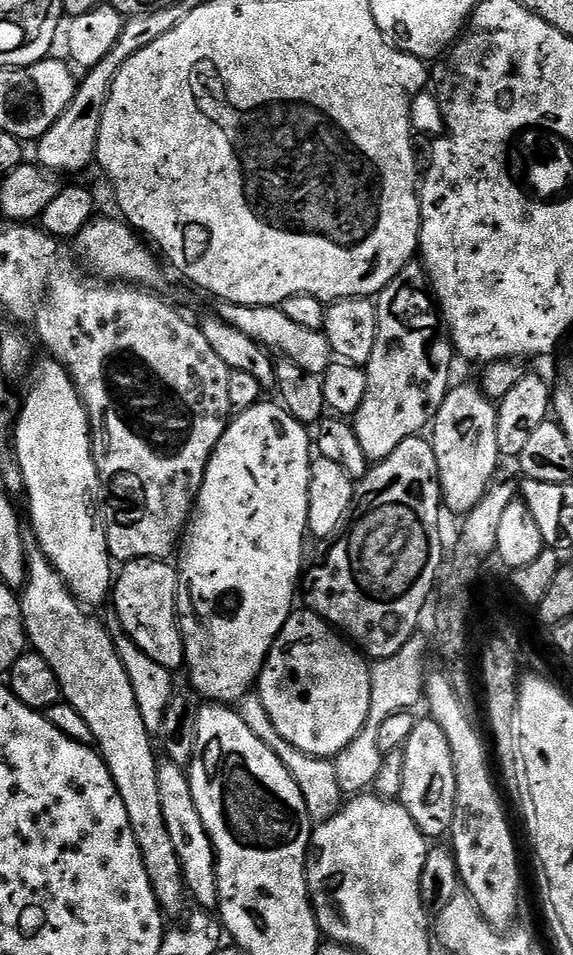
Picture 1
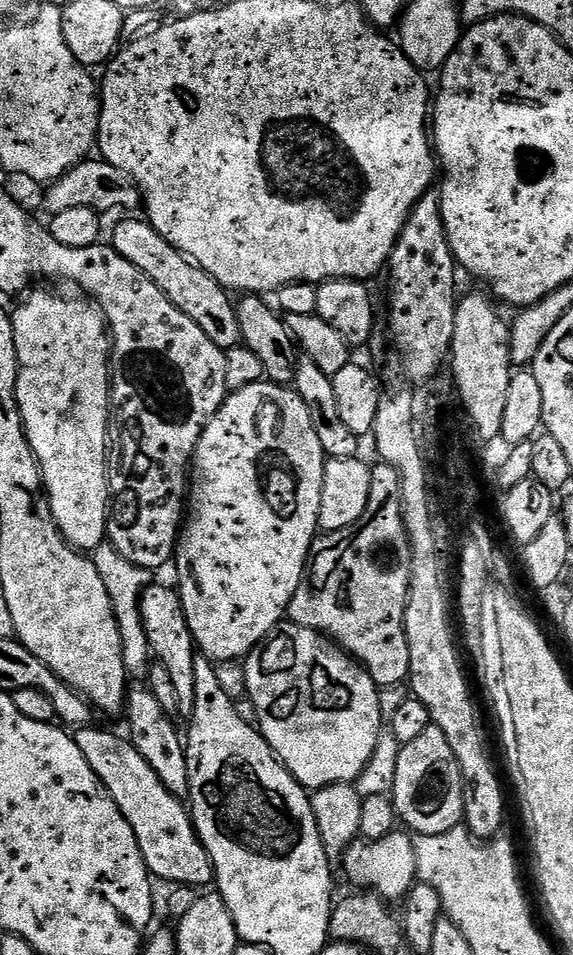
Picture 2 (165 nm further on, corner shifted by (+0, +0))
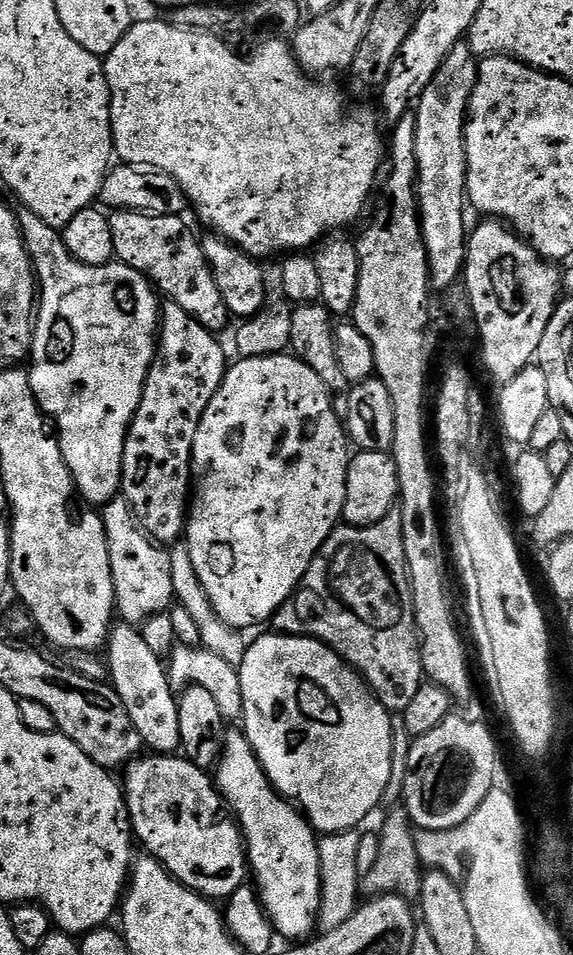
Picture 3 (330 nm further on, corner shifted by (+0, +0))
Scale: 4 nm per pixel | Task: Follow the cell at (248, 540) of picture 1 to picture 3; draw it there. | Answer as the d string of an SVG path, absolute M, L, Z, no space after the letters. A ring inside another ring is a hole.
M281 354L259 356L249 360L237 359L235 363L233 368L231 365L225 371L220 389L214 394L214 398L210 398L210 406L206 406L202 422L194 434L192 447L194 491L190 496L190 511L186 517L186 543L190 562L194 566L194 574L198 576L198 582L202 584L202 590L206 592L206 598L214 614L218 614L218 618L222 618L222 622L230 625L232 629L245 630L244 628L252 628L255 624L267 625L271 621L276 611L300 587L300 579L306 574L312 559L319 554L320 547L337 531L344 515L350 441L346 435L345 425L338 415L338 408L336 412L335 406L332 405L333 393L318 378L318 374L303 361L291 354Z

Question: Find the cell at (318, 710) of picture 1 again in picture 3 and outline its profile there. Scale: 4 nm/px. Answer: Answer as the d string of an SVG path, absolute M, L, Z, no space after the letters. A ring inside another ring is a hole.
M275 630L269 631L269 636L260 636L256 641L249 643L244 650L244 657L238 667L240 685L242 686L242 731L272 787L284 797L285 800L298 806L313 829L320 834L334 832L350 832L359 829L359 824L375 810L380 804L380 799L385 799L390 770L392 769L392 720L388 709L381 706L380 701L370 691L367 683L362 679L355 668L344 663L344 660L323 640L316 640L313 636L286 636Z

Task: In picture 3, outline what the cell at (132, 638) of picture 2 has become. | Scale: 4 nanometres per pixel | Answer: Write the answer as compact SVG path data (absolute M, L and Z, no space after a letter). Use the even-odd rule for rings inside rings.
M124 499L108 501L103 505L102 515L114 582L115 615L123 623L139 626L157 612L168 612L176 600L171 555L140 529Z

